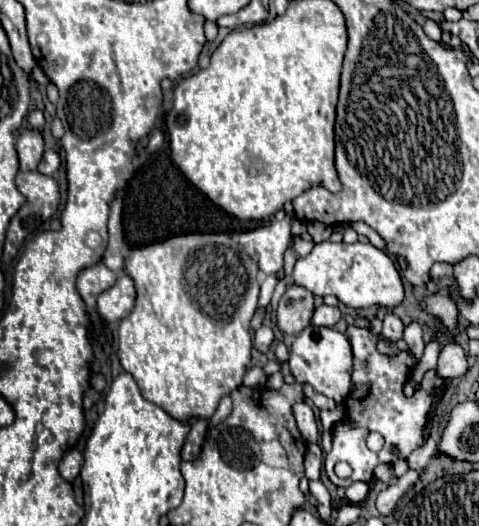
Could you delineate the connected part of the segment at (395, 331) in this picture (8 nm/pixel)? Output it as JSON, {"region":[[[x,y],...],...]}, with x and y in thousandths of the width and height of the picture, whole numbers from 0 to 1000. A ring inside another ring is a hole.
{"region":[[[810,595],[797,614],[797,633],[808,644],[829,648],[841,643],[843,620],[837,608],[820,595]]]}

